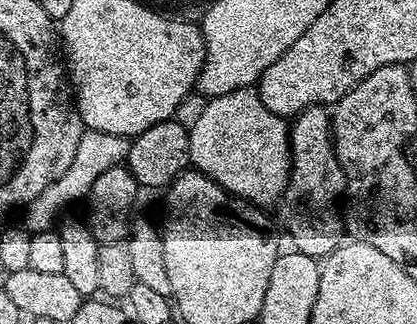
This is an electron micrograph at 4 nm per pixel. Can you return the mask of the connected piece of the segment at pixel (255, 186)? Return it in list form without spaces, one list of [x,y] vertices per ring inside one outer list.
[[[253,88],[232,90],[209,98],[189,126],[191,164],[226,192],[261,209],[275,206],[290,175],[290,138],[287,120],[271,113]]]

